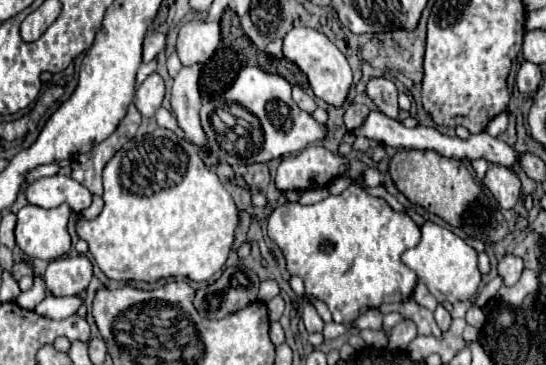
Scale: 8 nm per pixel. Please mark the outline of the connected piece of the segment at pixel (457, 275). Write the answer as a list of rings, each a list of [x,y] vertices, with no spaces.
[[[425,222],[421,226],[421,242],[403,254],[403,262],[419,276],[421,282],[425,282],[437,302],[467,300],[479,290],[481,272],[477,268],[477,252],[463,238],[439,224]]]

